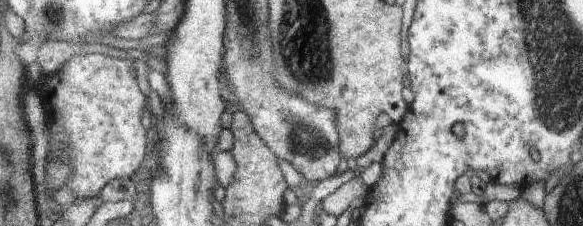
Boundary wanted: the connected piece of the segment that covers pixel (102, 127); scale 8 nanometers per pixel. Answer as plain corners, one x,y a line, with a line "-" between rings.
100,53
77,56
69,62
64,71
47,76
45,84
40,86
39,94
47,114
52,114
54,121
61,122
69,134
69,141
73,144
72,164
76,174
70,180
69,188
76,197
94,198
114,179
132,179
144,166
150,153
153,135
152,130
146,130
142,122
144,108
148,108
149,102
138,84
136,61

